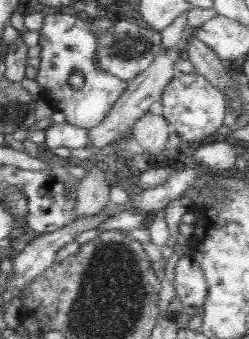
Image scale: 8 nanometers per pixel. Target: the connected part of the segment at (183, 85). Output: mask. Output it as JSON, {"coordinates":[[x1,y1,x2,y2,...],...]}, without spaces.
{"coordinates":[[196,71,189,74,176,74,169,81,163,93,163,115,172,130,176,132,181,141,192,142,214,139,214,135,224,123,227,103,224,94,216,86]]}

